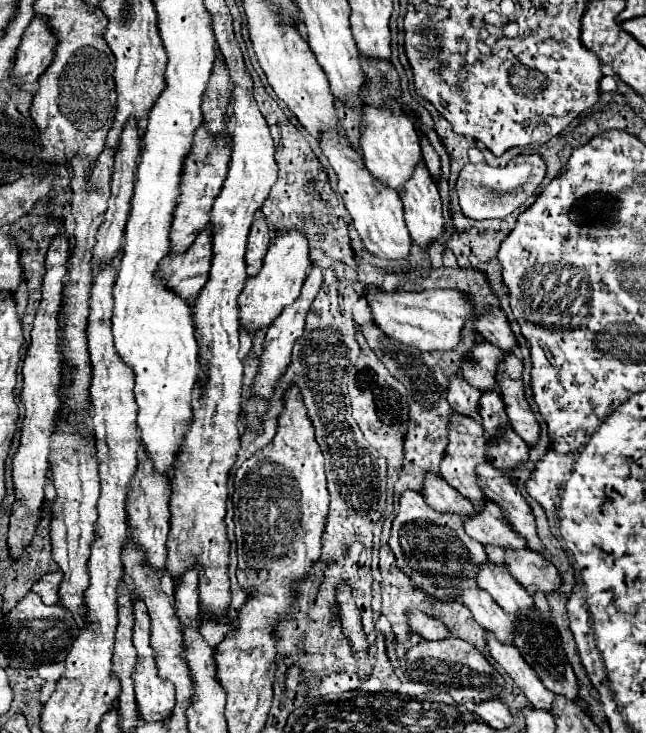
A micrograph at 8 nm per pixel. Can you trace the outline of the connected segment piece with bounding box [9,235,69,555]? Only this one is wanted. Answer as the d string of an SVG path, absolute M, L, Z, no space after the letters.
M57 235L49 247L45 259L45 277L41 287L41 303L31 329L31 345L27 349L27 357L23 361L23 389L21 389L21 405L25 407L25 417L21 423L19 447L11 459L13 469L13 487L15 487L15 503L9 519L9 551L19 555L25 545L31 543L35 535L35 527L39 521L39 509L45 501L43 487L49 473L49 437L53 433L55 415L59 413L59 373L61 373L61 355L59 355L59 309L61 309L61 291L63 279L67 275L67 257L69 257L69 241L63 235Z

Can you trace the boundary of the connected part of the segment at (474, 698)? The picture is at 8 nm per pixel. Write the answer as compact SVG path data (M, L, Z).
M453 637L441 641L423 641L411 647L405 655L405 671L411 681L425 683L433 691L445 691L467 709L473 709L479 701L495 699L505 685L503 677L493 669L493 665L489 665L489 661L473 645Z

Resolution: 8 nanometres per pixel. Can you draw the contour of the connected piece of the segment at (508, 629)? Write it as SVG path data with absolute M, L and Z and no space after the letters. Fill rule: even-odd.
M463 589L463 591L459 591L457 597L463 605L469 607L475 621L483 629L493 631L499 637L499 641L503 641L503 643L513 643L513 635L515 635L513 619L493 601L493 597L487 591Z

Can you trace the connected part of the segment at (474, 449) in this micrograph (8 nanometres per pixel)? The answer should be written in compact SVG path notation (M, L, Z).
M451 413L451 425L449 425L449 445L445 449L443 461L439 463L439 473L445 481L449 481L451 487L455 487L463 497L467 497L473 505L483 505L483 493L475 479L475 467L479 463L487 463L485 451L489 447L489 441L485 437L485 431L481 423L473 421L471 417L463 417L459 413Z

